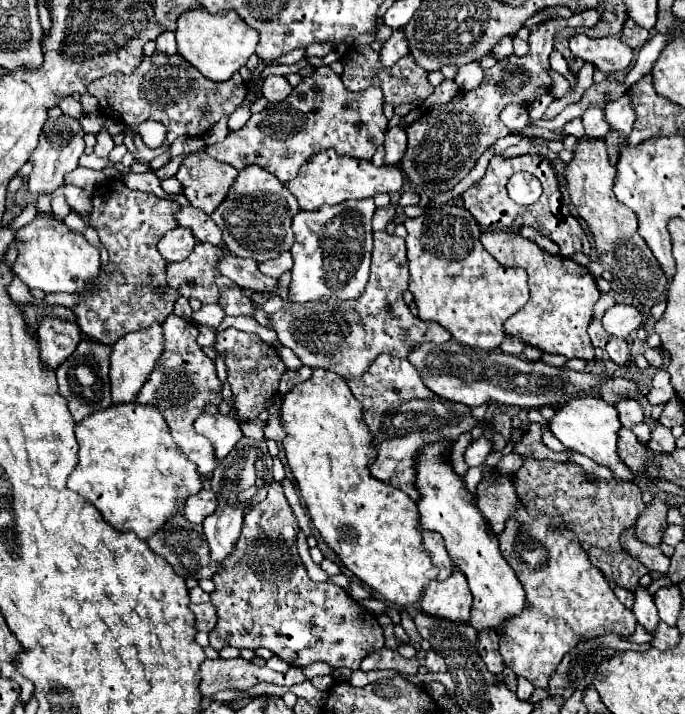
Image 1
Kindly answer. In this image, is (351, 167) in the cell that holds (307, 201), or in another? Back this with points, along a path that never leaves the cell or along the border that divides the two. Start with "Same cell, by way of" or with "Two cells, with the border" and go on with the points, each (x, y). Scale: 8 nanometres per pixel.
Same cell, by way of (313, 184), (341, 176)

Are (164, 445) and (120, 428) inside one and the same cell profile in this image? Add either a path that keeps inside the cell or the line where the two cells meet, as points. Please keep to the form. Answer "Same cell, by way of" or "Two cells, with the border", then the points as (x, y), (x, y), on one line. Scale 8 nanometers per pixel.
Same cell, by way of (140, 444)

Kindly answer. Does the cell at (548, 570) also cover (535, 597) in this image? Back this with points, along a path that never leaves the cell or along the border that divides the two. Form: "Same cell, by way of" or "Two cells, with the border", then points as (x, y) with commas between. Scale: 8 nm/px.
Same cell, by way of (528, 589)

